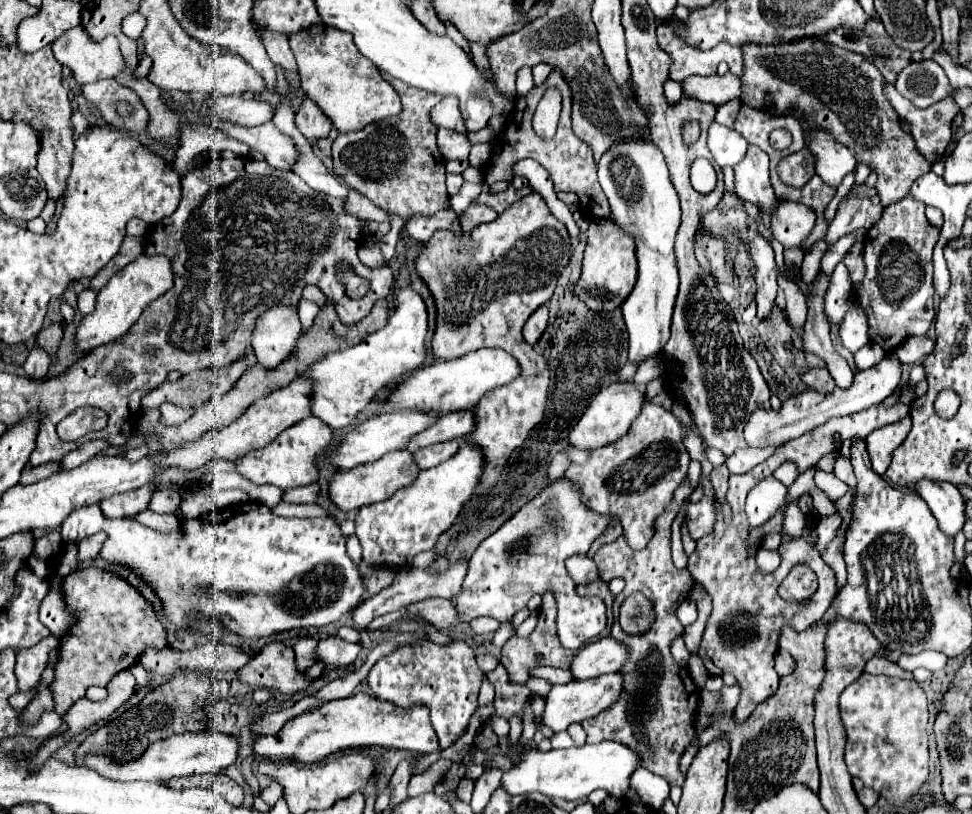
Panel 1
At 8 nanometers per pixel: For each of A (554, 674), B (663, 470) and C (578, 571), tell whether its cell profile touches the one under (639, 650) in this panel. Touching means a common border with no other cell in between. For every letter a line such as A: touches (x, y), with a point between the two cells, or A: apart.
A: apart
B: touches (653, 522)
C: touches (596, 567)

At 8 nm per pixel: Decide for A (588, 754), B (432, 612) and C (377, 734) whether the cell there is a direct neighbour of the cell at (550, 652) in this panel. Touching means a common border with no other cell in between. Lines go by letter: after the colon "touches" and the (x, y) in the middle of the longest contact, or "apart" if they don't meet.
A: apart
B: apart
C: apart

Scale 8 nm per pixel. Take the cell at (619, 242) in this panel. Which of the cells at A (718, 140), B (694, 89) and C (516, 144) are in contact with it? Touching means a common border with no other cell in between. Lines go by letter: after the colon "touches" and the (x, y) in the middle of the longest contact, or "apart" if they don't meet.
A: apart
B: apart
C: touches (601, 219)

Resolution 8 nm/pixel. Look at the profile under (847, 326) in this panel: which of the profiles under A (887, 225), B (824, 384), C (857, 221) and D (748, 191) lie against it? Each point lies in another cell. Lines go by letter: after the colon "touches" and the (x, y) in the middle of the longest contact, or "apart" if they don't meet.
A: touches (866, 318)
B: apart
C: apart
D: apart

